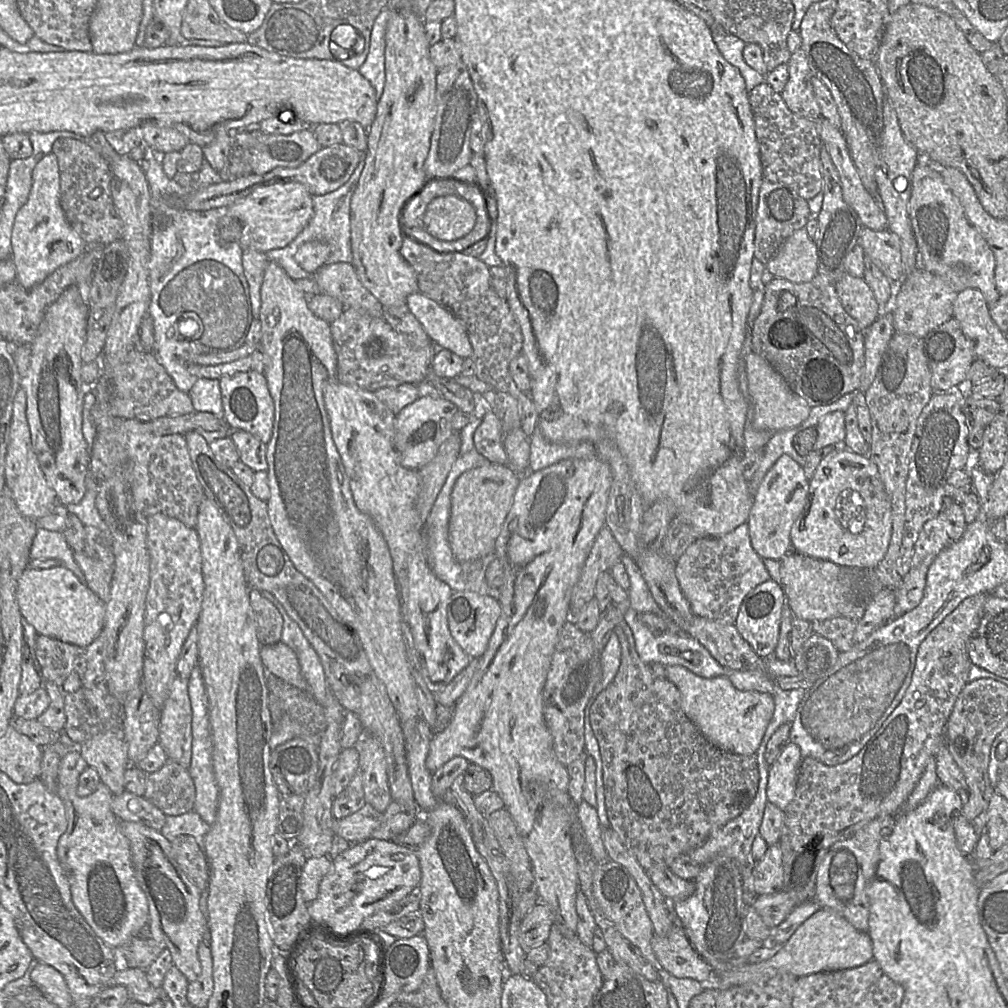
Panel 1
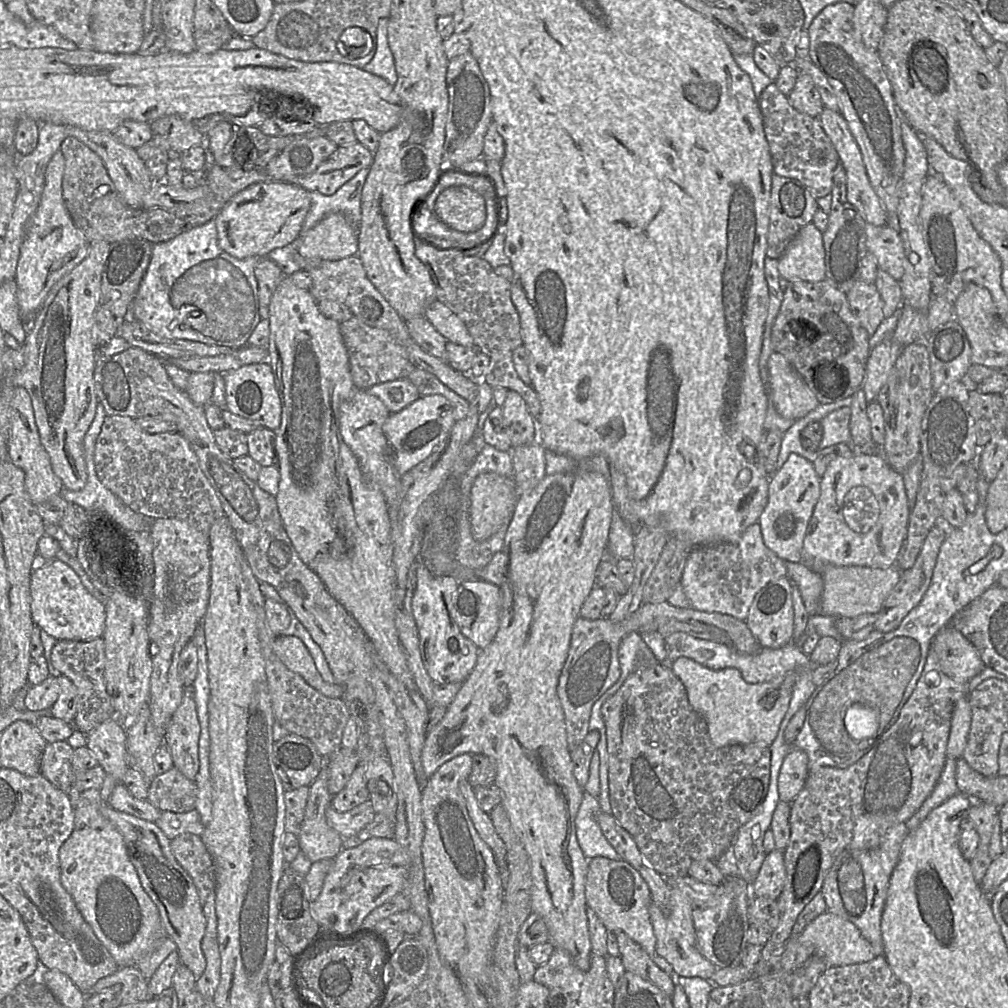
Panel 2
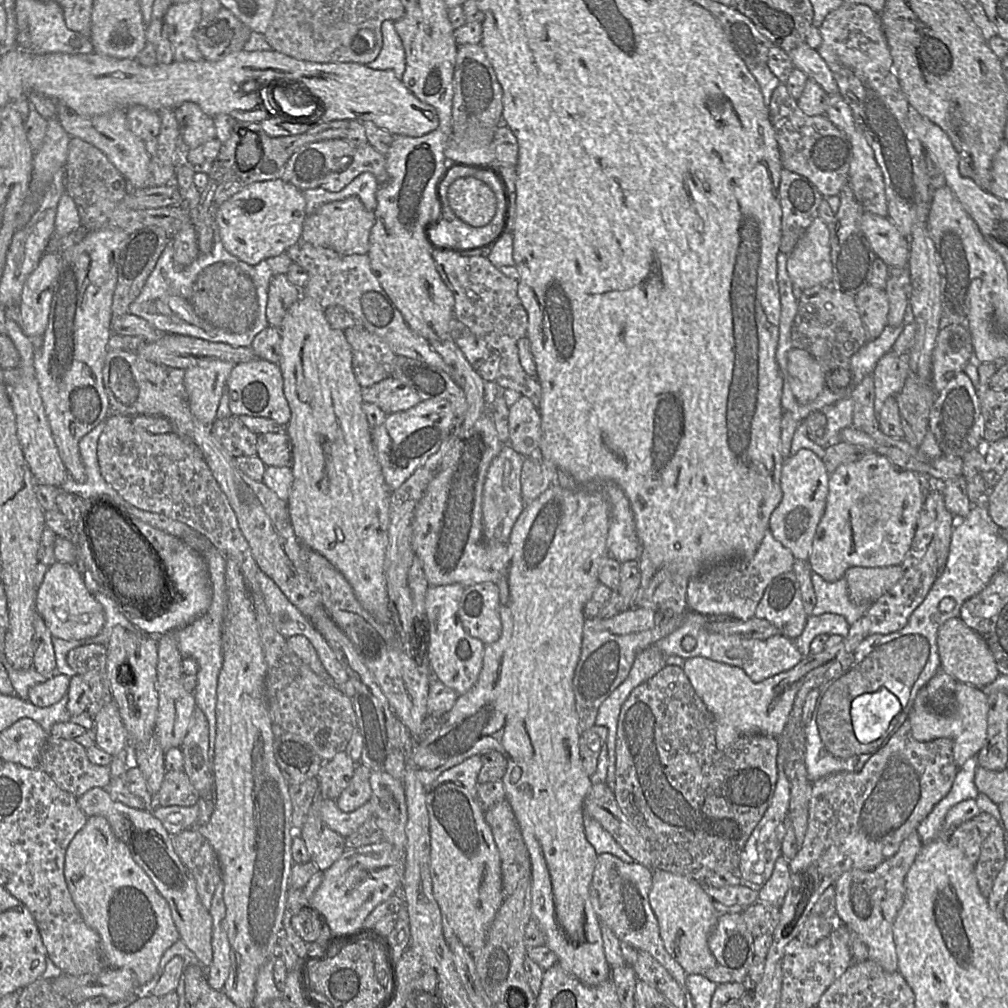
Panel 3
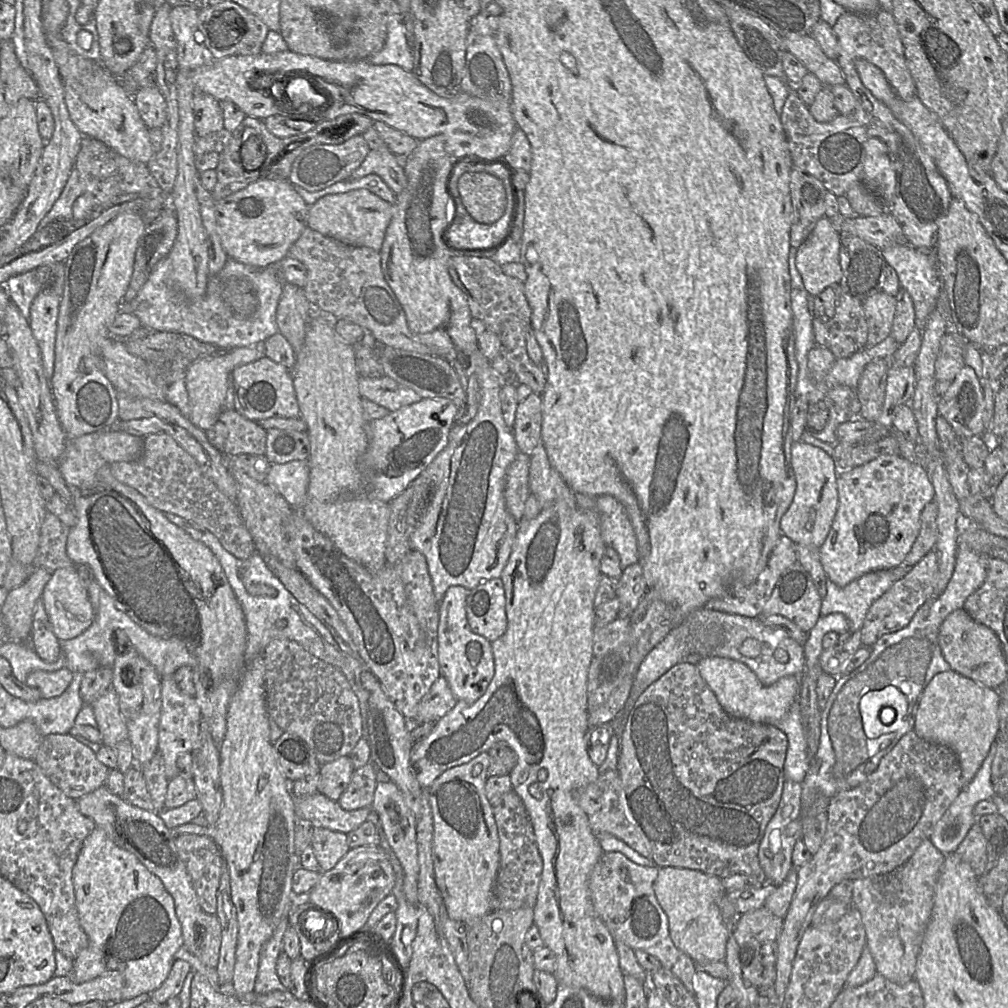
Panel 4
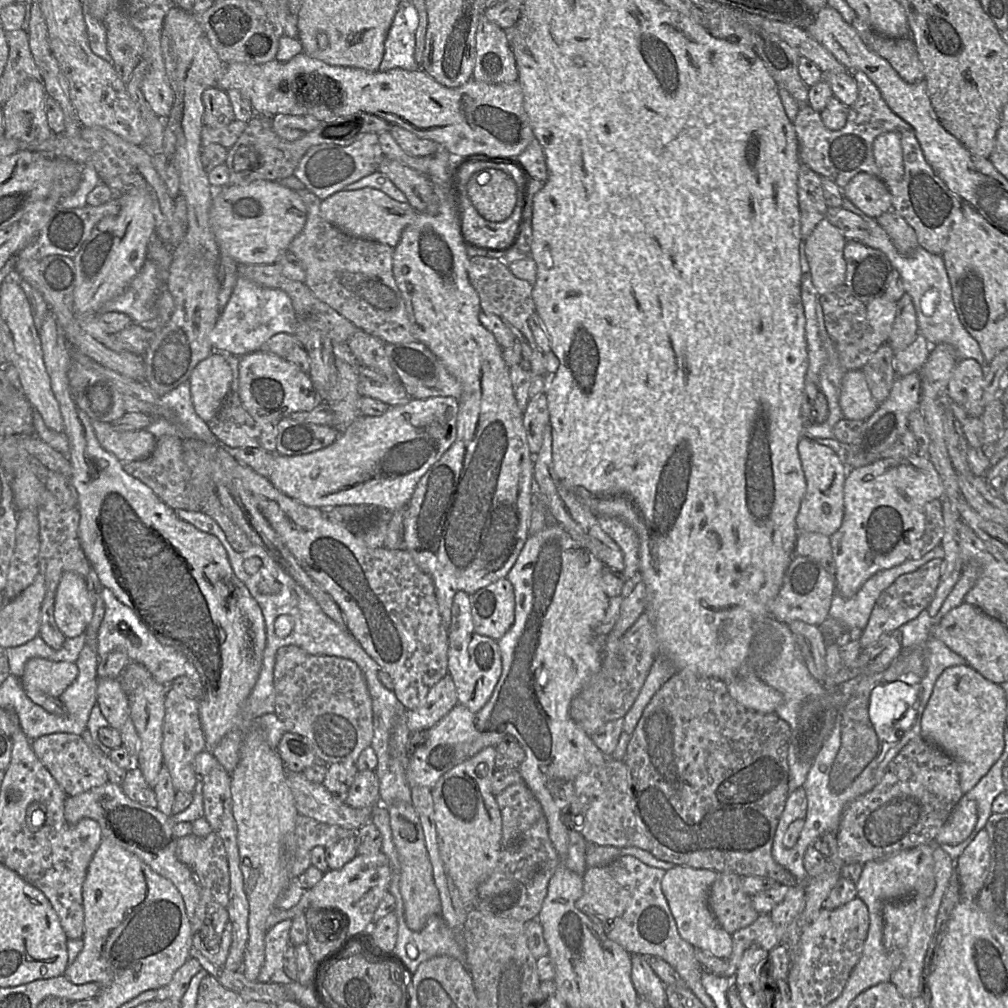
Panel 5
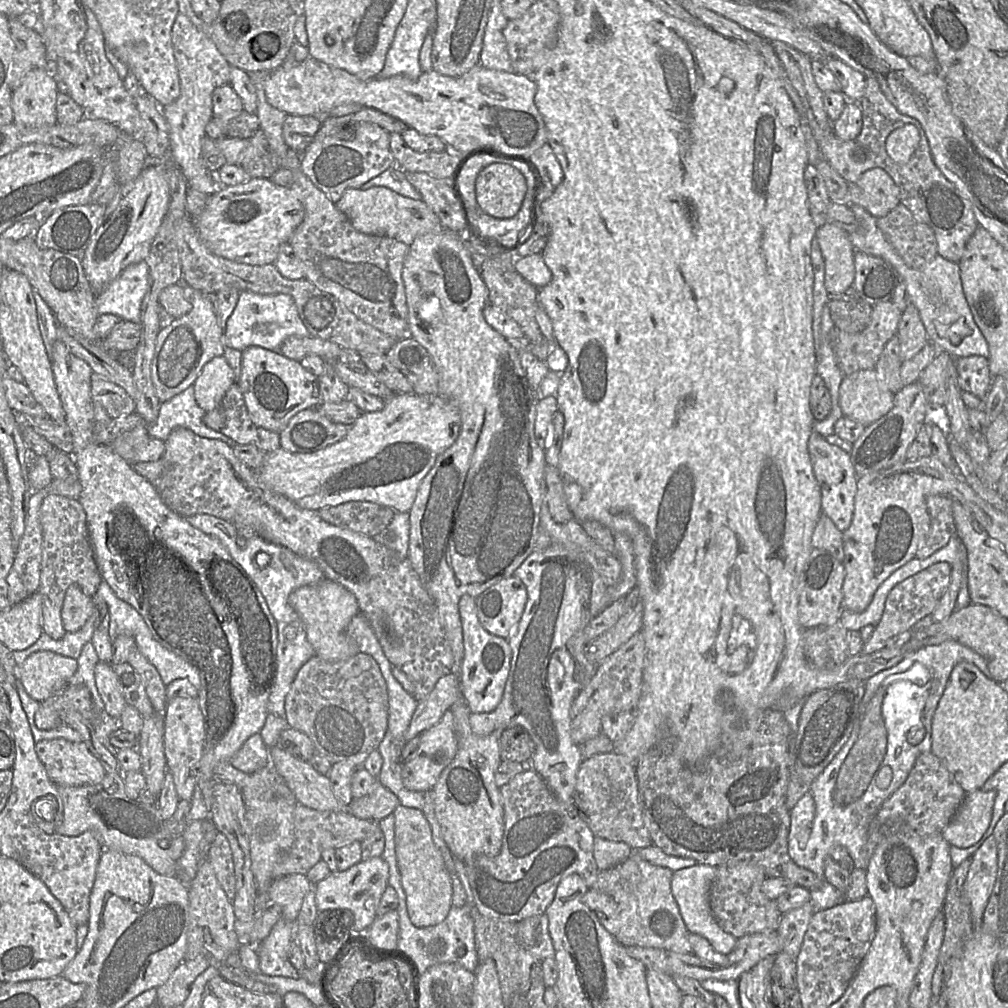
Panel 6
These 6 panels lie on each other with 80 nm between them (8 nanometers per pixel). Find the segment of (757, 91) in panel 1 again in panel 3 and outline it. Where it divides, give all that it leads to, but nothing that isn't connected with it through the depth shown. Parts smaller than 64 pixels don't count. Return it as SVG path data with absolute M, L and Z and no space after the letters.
M780 84L773 91L768 108L783 169L807 178L823 197L838 195L842 187L848 183L853 157L849 137L825 115L806 115L784 84Z

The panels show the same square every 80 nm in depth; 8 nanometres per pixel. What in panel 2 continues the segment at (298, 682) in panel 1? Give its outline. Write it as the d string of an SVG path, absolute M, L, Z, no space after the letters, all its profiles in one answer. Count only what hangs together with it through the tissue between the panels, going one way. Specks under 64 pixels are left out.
M279 636L273 643L273 652L292 672L299 674L311 687L330 698L339 698L345 688L323 680L311 654L301 639L296 636Z

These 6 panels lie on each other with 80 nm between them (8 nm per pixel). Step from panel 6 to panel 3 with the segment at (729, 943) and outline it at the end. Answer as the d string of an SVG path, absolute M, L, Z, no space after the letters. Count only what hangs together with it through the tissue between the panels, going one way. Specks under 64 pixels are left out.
M654 870L649 903L657 918L665 950L688 975L702 974L718 963L708 946L719 912L704 891L702 881L696 881L664 870Z

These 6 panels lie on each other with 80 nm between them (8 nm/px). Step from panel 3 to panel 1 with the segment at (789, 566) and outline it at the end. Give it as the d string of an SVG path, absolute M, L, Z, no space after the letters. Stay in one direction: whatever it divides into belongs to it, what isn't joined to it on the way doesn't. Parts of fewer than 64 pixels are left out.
M746 523L718 537L698 537L677 560L675 575L693 614L723 624L734 624L745 596L757 585L771 579L764 560L751 545L749 529Z

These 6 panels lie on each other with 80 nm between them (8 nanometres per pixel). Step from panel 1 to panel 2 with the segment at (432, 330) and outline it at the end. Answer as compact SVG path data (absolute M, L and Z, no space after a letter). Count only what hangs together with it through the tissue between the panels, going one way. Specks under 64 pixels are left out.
M432 302L424 312L435 329L450 343L471 347L474 345L465 324L444 304Z

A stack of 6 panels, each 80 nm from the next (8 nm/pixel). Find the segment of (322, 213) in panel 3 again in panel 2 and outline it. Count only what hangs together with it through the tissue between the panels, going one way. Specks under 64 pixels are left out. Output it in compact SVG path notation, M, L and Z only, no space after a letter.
M341 213L328 214L299 238L298 253L305 259L337 261L358 251L358 227Z

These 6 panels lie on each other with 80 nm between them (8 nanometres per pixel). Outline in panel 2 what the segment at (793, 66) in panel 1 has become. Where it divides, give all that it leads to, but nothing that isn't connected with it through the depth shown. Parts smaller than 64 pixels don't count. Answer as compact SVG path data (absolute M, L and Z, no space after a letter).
M803 72L798 73L796 83L787 97L797 111L811 117L819 117L825 109L811 77Z

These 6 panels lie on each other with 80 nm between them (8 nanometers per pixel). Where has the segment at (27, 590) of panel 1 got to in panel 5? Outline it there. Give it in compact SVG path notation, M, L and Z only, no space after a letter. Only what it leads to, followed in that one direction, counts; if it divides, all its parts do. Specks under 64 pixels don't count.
M74 572L64 573L54 603L54 618L59 630L65 638L75 638L86 631L93 615L93 596L85 579Z

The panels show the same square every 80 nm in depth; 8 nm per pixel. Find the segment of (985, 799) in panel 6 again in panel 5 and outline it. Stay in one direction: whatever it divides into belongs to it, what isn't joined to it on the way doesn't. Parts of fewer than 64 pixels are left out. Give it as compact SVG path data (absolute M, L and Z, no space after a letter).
M961 798L936 837L936 843L957 845L973 832L978 820L978 805L974 800Z

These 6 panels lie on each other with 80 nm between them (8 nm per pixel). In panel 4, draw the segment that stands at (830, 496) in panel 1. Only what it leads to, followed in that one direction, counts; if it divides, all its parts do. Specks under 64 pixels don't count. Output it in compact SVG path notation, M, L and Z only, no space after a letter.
M883 455L837 476L838 508L820 549L827 578L840 587L861 576L903 565L920 531L924 506L934 500L925 467L896 455Z

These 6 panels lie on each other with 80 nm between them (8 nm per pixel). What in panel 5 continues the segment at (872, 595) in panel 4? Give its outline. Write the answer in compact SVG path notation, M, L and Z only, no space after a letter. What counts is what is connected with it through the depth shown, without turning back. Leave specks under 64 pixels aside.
M939 545L918 560L908 559L891 569L875 573L851 598L844 598L836 592L831 601L829 616L841 623L846 630L863 630L878 597L898 577L917 570L932 559L943 559L943 556L944 550Z

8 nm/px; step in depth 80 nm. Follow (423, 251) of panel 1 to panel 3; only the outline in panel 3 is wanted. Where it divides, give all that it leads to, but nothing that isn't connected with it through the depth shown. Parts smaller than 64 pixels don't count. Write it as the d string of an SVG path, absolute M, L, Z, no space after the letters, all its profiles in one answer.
M435 247L432 253L436 269L454 295L454 317L472 334L483 339L492 352L500 355L496 384L514 389L540 407L542 388L538 379L528 375L521 366L518 341L526 335L528 315L518 297L518 281L502 274L487 257L468 256L458 250Z

